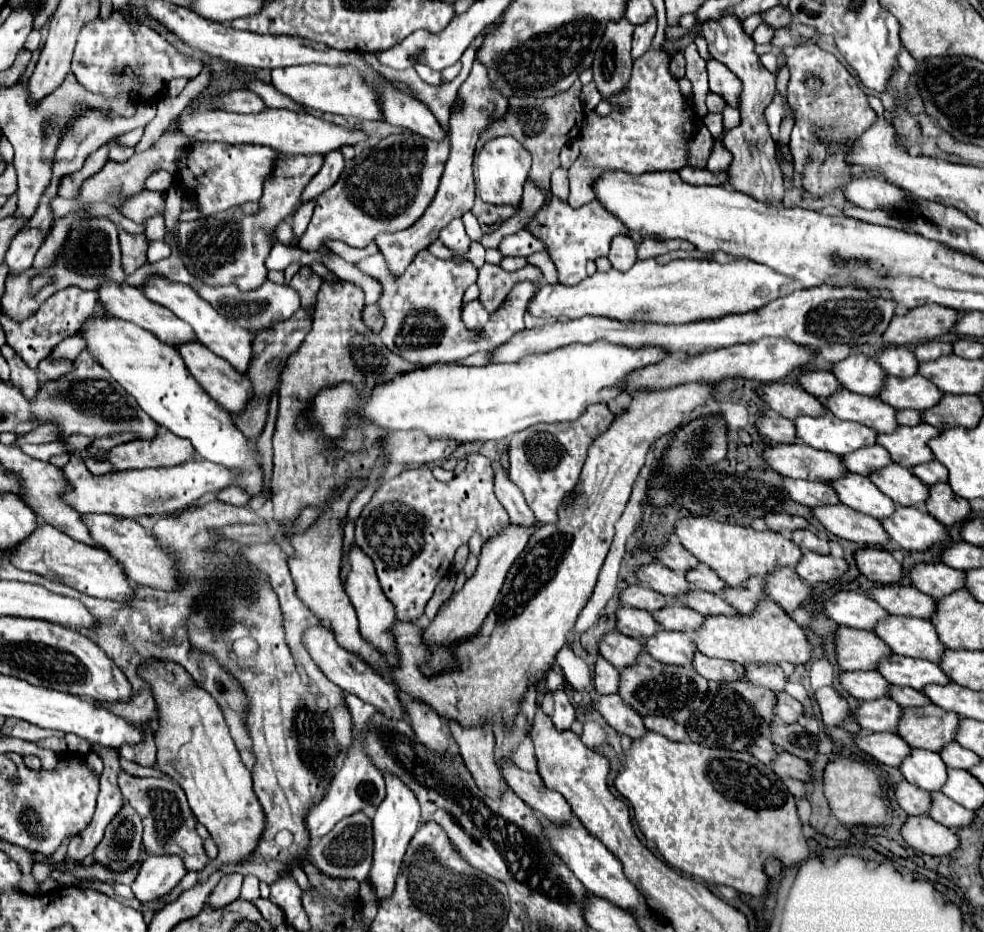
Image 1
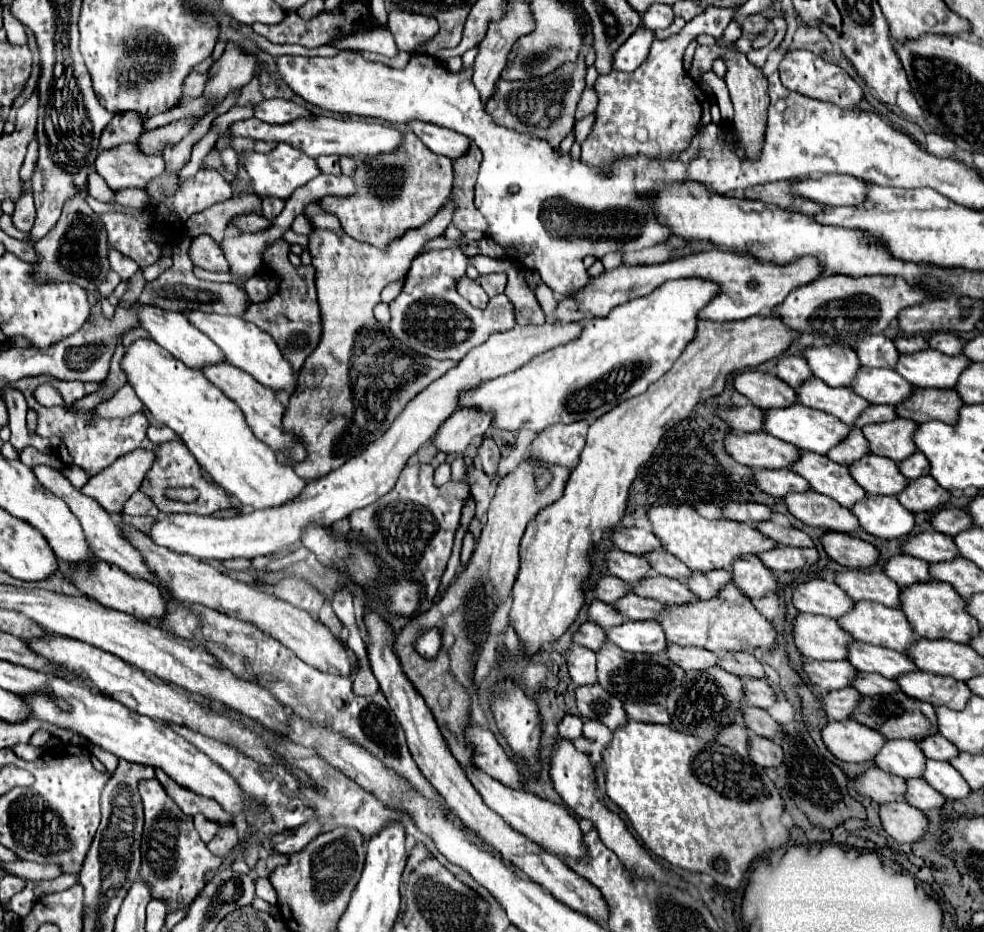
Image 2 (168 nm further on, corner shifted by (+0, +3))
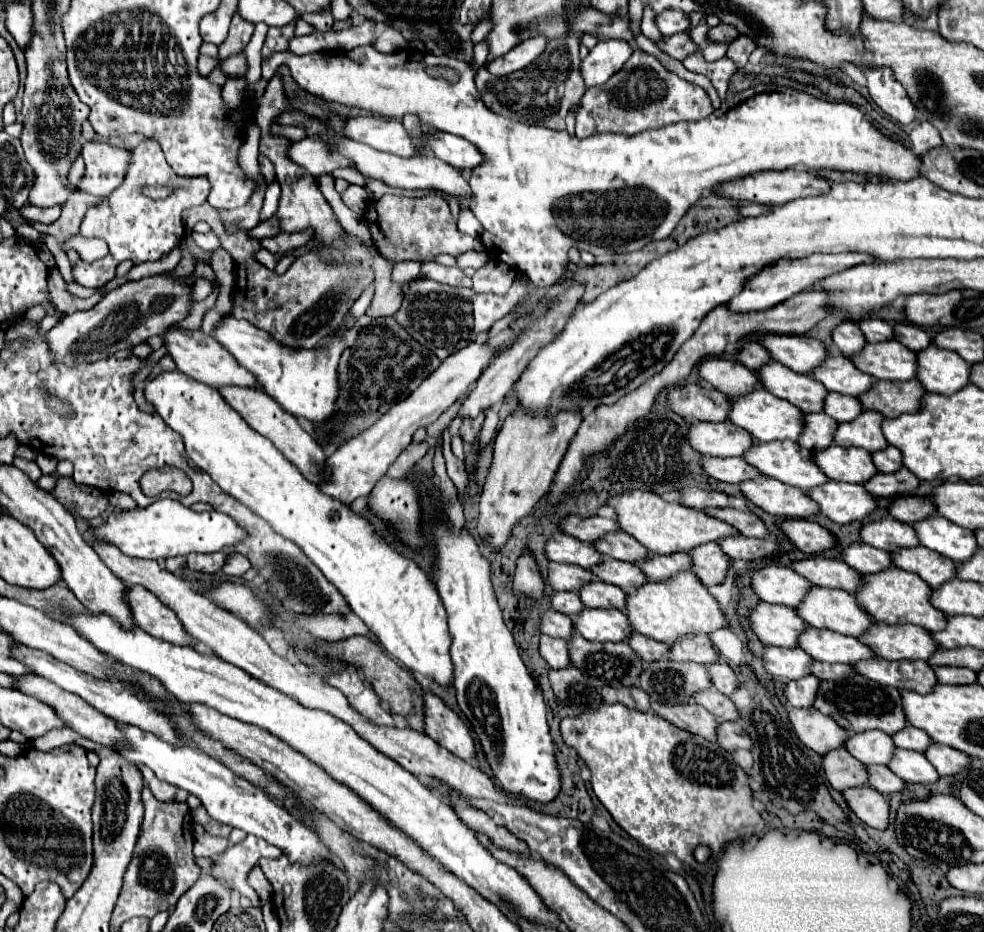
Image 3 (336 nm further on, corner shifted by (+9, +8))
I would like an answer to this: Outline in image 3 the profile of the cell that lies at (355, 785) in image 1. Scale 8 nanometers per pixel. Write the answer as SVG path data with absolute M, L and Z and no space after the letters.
M248 836L244 842L226 848L224 854L214 858L212 874L226 882L232 890L238 890L242 896L248 896L250 902L260 908L258 894L246 884L248 872L258 864L260 858L280 858L282 850L264 842L264 838Z

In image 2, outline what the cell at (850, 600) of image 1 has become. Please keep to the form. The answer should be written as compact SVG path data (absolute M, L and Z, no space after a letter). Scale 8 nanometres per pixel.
M807 579L793 587L793 605L801 613L841 617L853 607L853 599L831 581Z

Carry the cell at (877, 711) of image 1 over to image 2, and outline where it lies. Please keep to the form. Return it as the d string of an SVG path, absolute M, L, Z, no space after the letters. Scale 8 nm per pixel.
M845 687L843 691L829 691L823 695L821 699L821 711L835 721L843 721L849 719L853 707L857 705L857 701L861 699L859 691L853 687Z

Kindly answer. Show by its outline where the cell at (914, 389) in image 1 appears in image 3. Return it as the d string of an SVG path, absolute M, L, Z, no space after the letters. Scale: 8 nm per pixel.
M830 356L828 362L824 362L824 366L816 370L816 374L812 374L812 378L822 382L830 392L850 396L866 394L876 382L876 378L858 370L846 356Z

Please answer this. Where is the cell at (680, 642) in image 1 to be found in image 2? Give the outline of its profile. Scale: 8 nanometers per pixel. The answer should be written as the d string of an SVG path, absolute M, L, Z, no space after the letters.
M623 621L613 629L605 629L605 637L629 653L661 653L667 647L657 621Z

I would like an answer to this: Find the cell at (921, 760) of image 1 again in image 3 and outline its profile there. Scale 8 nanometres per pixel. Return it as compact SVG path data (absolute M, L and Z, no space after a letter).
M866 730L860 734L852 734L846 742L846 750L858 758L862 764L884 764L888 766L894 758L896 744L890 734L882 730Z

